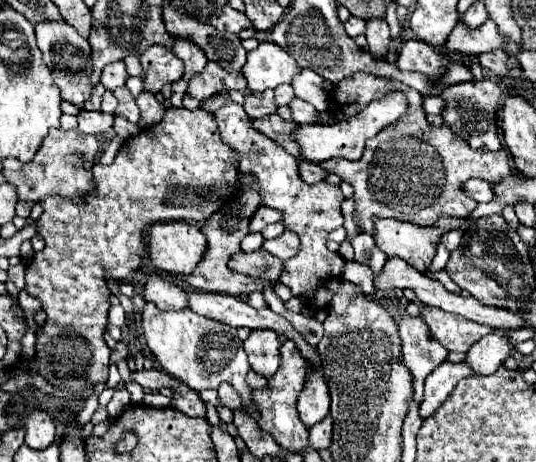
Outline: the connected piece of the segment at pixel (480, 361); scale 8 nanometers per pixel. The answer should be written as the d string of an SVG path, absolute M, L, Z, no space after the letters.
M494 329L492 335L484 335L478 343L474 343L464 359L464 363L476 375L494 373L510 355L514 353L514 345L510 343L510 331Z

